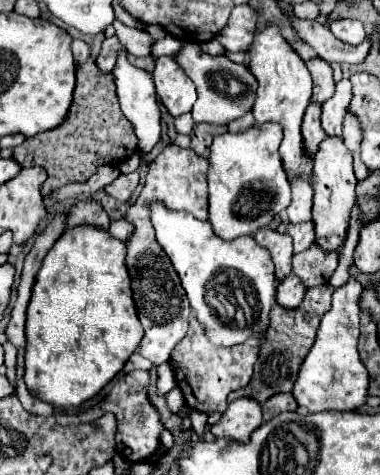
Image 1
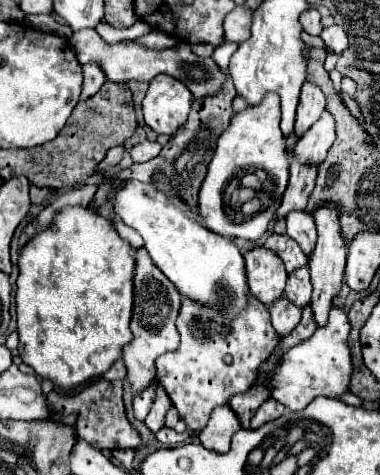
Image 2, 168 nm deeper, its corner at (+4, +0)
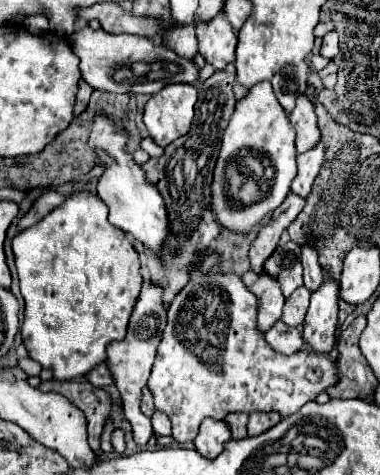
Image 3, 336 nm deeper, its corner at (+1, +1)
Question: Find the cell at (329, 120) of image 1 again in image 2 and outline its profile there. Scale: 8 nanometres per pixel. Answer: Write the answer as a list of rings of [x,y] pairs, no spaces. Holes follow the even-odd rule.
[[[325,110],[311,130],[295,144],[293,156],[297,162],[307,166],[319,166],[327,158],[327,150],[335,140],[335,120]]]

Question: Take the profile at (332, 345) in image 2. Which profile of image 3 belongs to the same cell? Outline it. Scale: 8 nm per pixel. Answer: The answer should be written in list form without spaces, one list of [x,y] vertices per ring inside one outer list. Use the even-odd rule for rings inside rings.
[[[196,273],[174,297],[168,307],[168,325],[162,345],[158,347],[148,387],[154,395],[156,409],[170,417],[172,437],[176,441],[194,441],[198,427],[206,417],[224,419],[232,411],[278,411],[282,417],[288,417],[338,381],[338,363],[330,353],[314,353],[310,345],[304,345],[304,349],[292,355],[276,353],[266,343],[264,333],[256,323],[258,299],[234,273]]]

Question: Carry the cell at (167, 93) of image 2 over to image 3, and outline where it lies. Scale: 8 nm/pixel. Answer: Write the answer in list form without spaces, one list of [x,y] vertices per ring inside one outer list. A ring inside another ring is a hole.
[[[166,85],[152,95],[144,107],[144,125],[150,137],[160,145],[170,145],[176,137],[190,131],[198,89],[194,85]]]

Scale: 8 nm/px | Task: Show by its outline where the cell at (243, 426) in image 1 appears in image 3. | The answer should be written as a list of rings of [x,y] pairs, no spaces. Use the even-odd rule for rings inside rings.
[[[206,419],[200,425],[200,433],[194,439],[194,445],[204,457],[216,459],[222,453],[224,443],[228,439],[232,439],[232,433],[224,419]]]

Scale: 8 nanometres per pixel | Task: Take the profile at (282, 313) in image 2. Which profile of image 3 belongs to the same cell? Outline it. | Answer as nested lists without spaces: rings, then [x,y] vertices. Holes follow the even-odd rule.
[[[276,321],[268,331],[266,331],[266,341],[270,347],[274,347],[278,353],[290,355],[298,349],[302,349],[304,339],[302,339],[302,327],[286,327],[286,323]]]

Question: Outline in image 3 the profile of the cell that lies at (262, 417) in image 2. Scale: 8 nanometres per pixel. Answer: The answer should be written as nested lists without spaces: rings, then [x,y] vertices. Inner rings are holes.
[[[256,411],[256,413],[250,413],[250,421],[248,421],[248,435],[264,433],[264,431],[268,431],[270,427],[274,427],[280,419],[282,419],[282,417],[280,417],[280,413],[276,413],[276,411],[268,411],[268,413]]]

